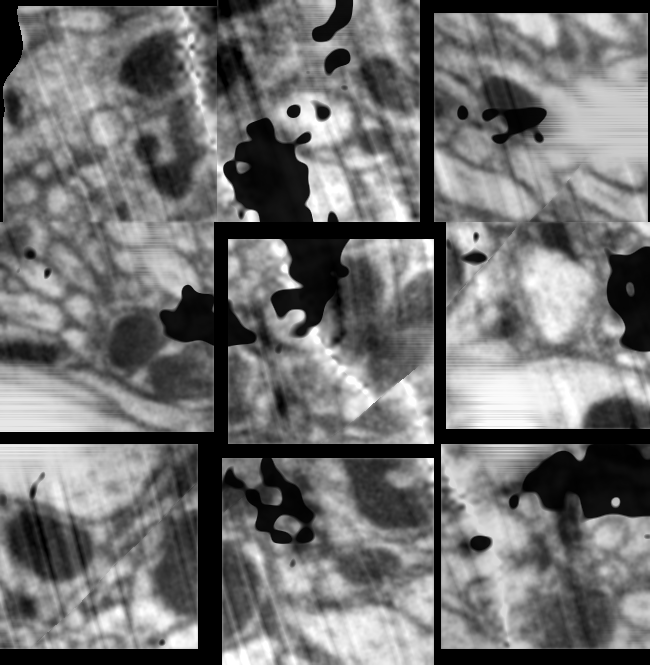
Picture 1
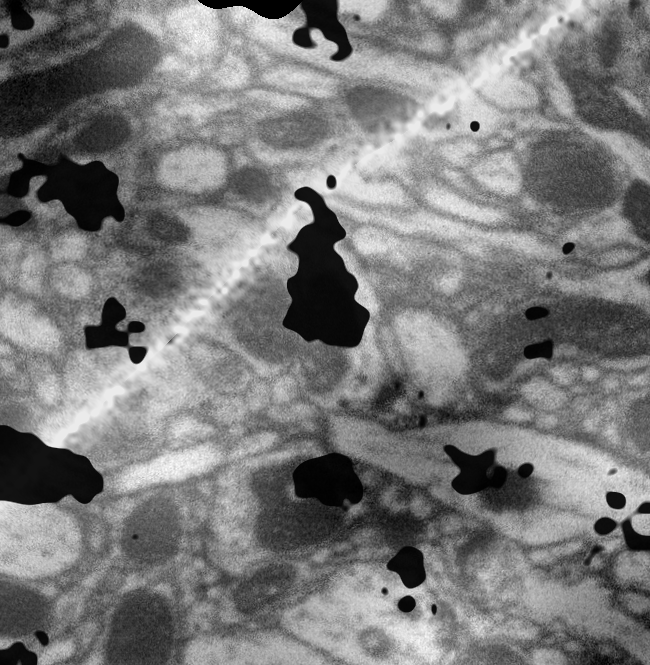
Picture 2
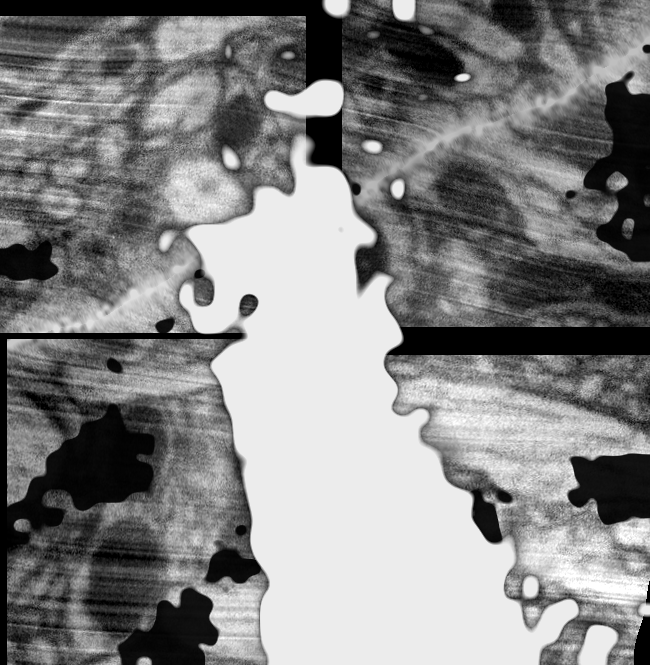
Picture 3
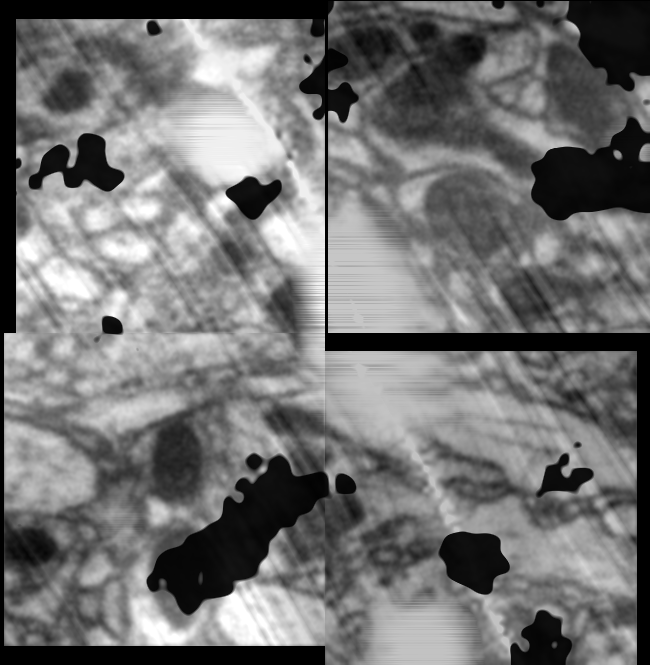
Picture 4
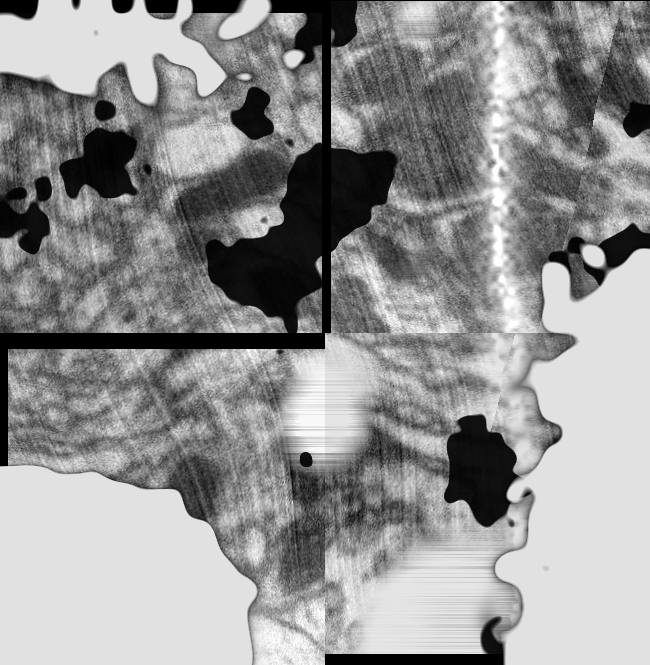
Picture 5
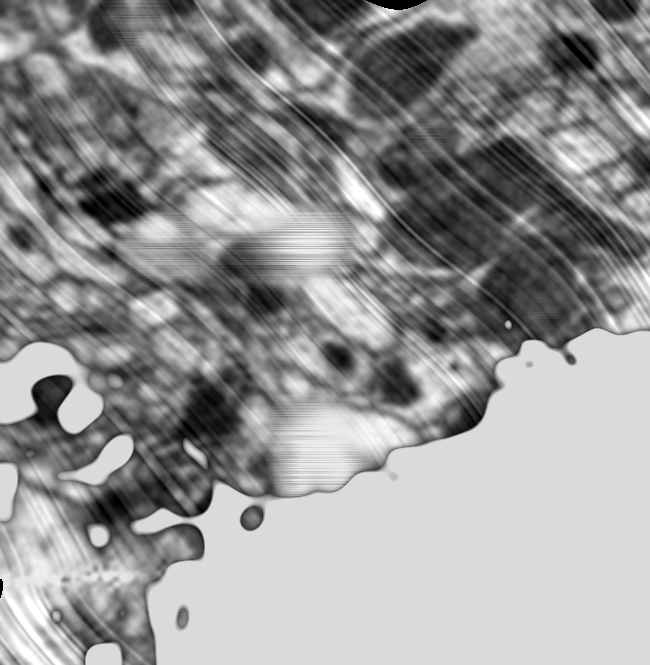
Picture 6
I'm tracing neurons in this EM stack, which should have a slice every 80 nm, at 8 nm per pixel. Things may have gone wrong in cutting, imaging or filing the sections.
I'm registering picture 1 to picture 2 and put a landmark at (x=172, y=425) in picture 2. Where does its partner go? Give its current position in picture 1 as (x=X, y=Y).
(x=256, y=404)

